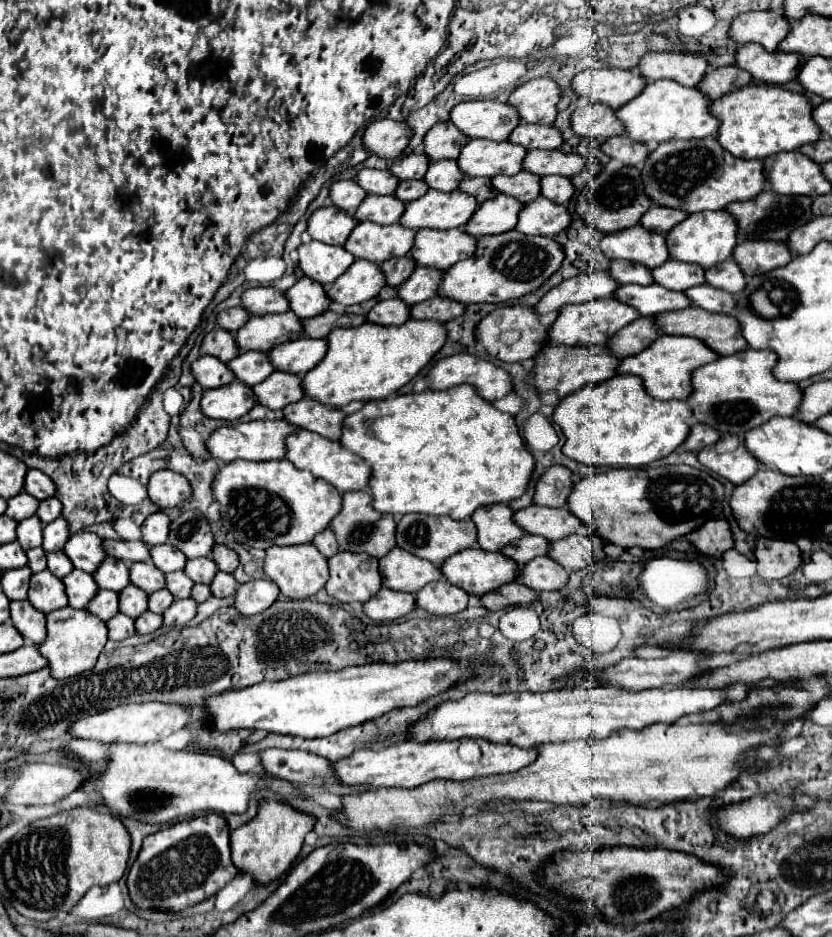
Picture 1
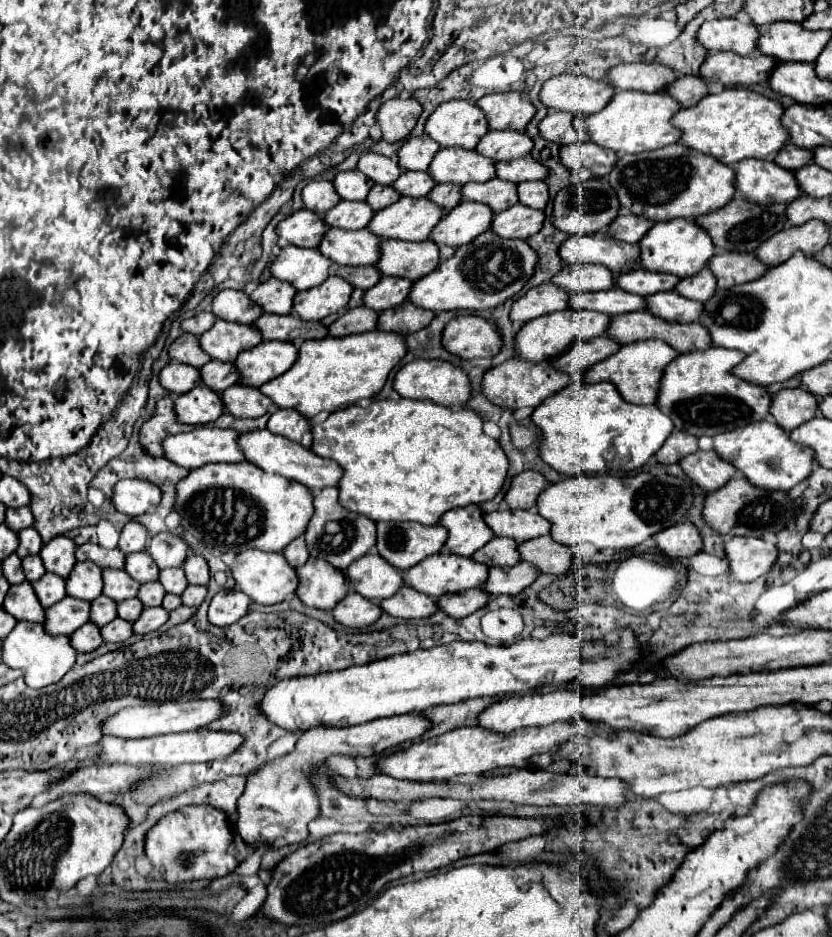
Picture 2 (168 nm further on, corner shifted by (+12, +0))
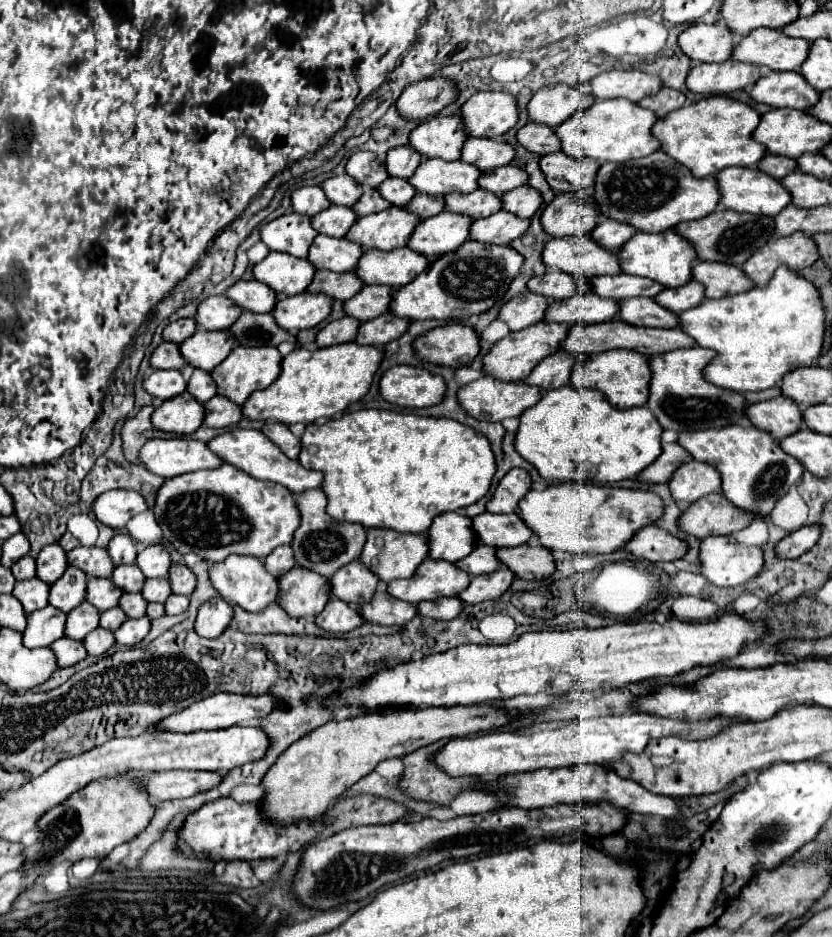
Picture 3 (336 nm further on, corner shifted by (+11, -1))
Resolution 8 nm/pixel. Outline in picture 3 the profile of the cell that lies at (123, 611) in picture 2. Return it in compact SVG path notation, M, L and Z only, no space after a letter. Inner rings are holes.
M115 606L115 608L111 608L111 610L107 610L99 616L99 626L105 628L105 630L115 632L125 620L127 620L127 616L123 614L123 610L119 606Z

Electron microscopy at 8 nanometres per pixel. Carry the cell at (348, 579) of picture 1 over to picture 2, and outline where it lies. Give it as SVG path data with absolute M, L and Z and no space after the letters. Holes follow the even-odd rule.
M310 557L306 565L298 567L298 577L300 583L296 595L302 603L316 609L334 609L348 593L346 573L318 557Z

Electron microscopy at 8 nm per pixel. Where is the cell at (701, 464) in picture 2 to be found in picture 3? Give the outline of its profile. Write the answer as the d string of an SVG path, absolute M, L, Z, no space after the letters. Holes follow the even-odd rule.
M687 462L675 470L669 480L669 490L675 502L695 502L711 492L721 492L721 478L705 462Z

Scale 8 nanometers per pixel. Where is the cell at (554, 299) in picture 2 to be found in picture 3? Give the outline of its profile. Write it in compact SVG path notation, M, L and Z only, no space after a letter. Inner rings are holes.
M521 292L499 310L497 320L505 322L511 332L517 332L531 324L537 324L543 318L545 308L547 308L547 300L543 296Z

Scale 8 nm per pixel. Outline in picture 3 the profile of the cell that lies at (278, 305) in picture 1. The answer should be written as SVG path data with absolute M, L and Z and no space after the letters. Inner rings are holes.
M207 296L199 306L195 314L197 326L205 330L225 330L229 328L241 314L239 306L231 302L227 296Z

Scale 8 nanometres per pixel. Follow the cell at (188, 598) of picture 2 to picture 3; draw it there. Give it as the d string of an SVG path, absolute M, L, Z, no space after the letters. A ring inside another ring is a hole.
M171 596L171 598L167 598L167 602L165 602L165 614L167 616L173 616L173 614L181 614L181 612L185 612L187 610L187 606L189 606L189 598L187 596Z

